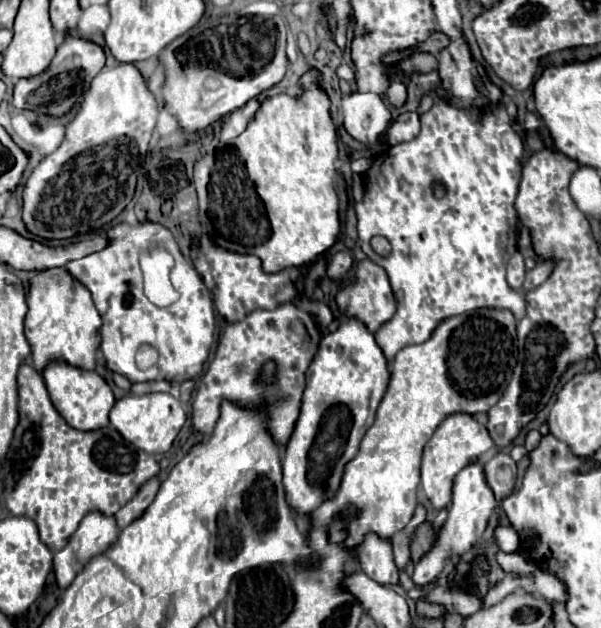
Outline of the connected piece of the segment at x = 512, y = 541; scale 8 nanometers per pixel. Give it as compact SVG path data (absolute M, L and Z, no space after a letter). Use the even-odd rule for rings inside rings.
M503 522L495 528L495 542L503 552L515 552L519 548L519 536L509 530L509 526L505 526Z

